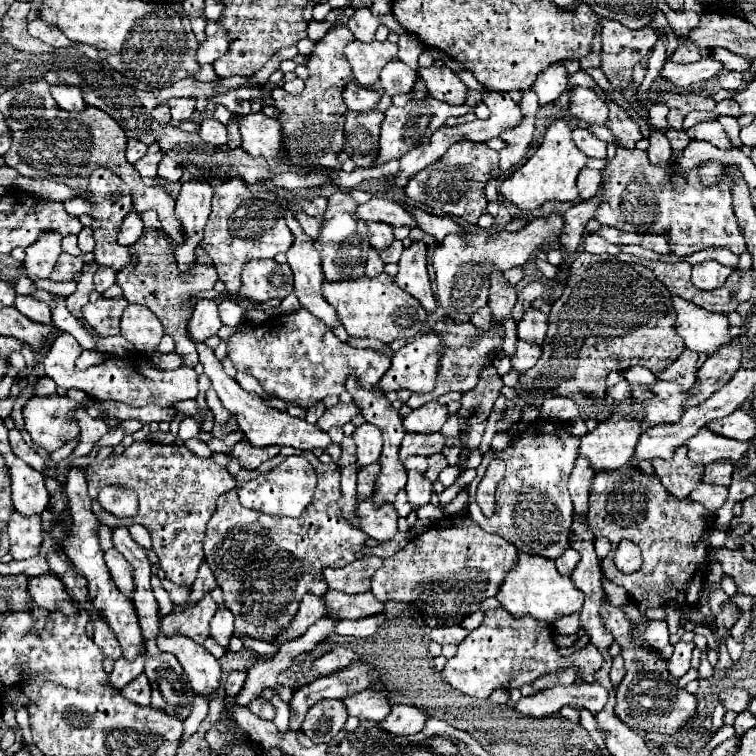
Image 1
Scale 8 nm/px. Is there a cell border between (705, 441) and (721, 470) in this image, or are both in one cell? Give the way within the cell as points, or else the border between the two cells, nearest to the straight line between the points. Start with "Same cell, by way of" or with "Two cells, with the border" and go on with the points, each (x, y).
Two cells, with the border (703, 468), (707, 466), (707, 464), (716, 462), (717, 460), (730, 460), (730, 463), (733, 463), (734, 465)

